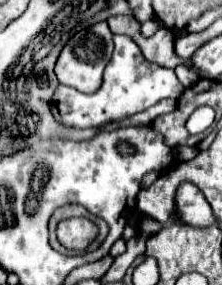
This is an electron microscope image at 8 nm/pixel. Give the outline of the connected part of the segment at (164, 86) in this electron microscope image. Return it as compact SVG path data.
M114 36L114 54L104 70L104 82L98 92L82 94L70 86L58 86L50 110L56 122L70 128L102 128L110 122L120 122L128 116L134 116L164 98L178 98L184 92L184 86L178 82L174 70L162 68L158 64L148 62L136 42L128 36Z

